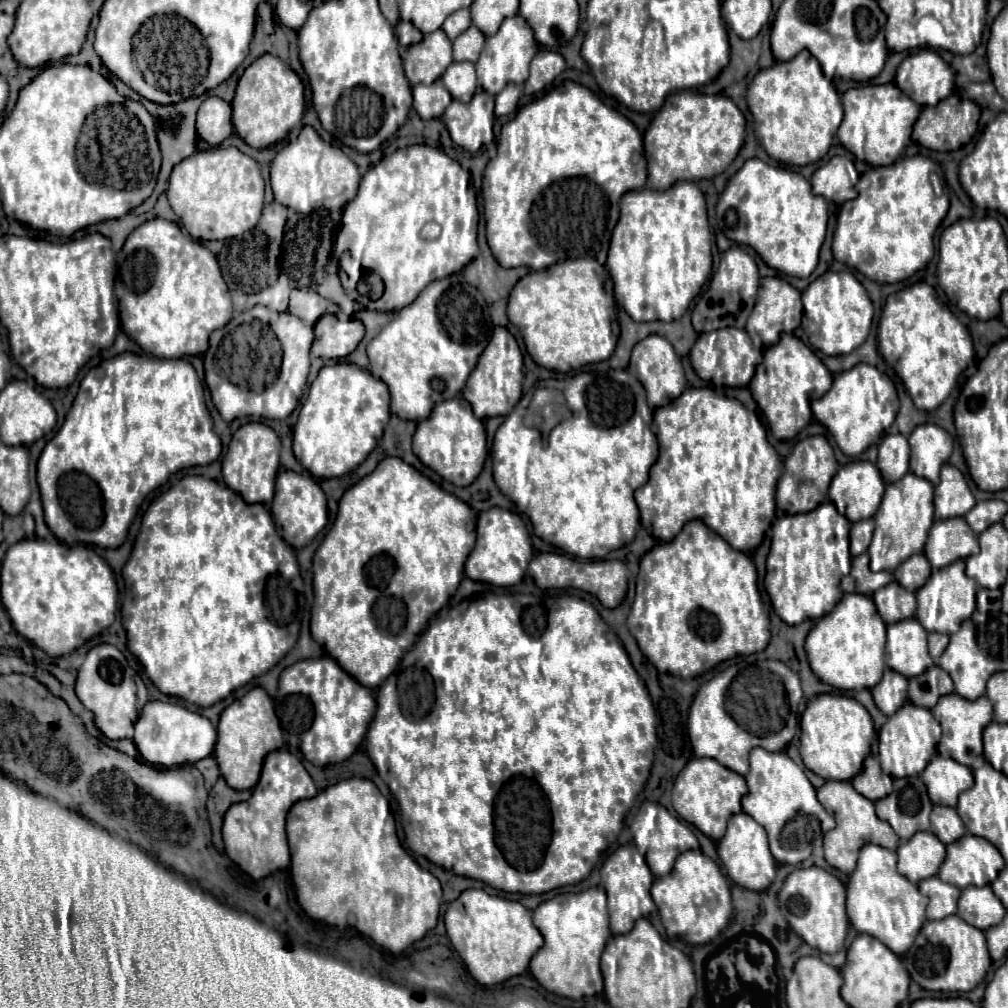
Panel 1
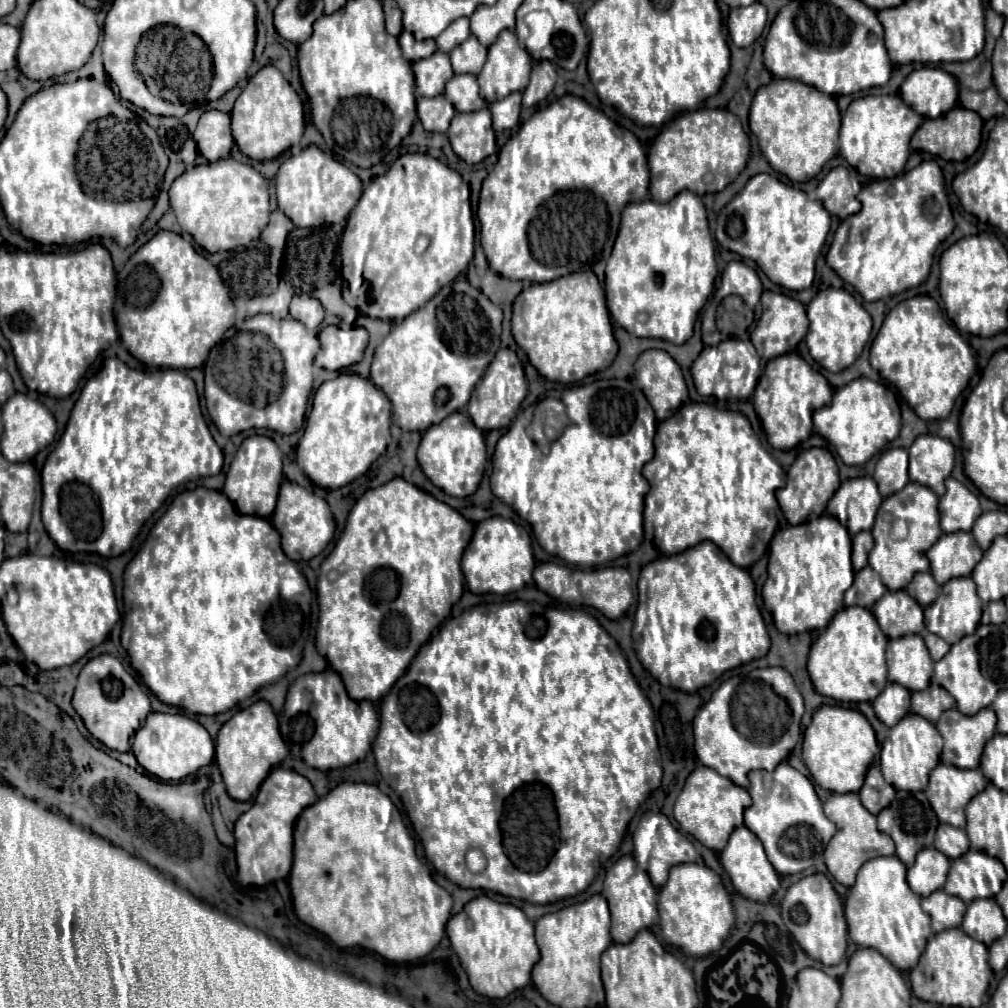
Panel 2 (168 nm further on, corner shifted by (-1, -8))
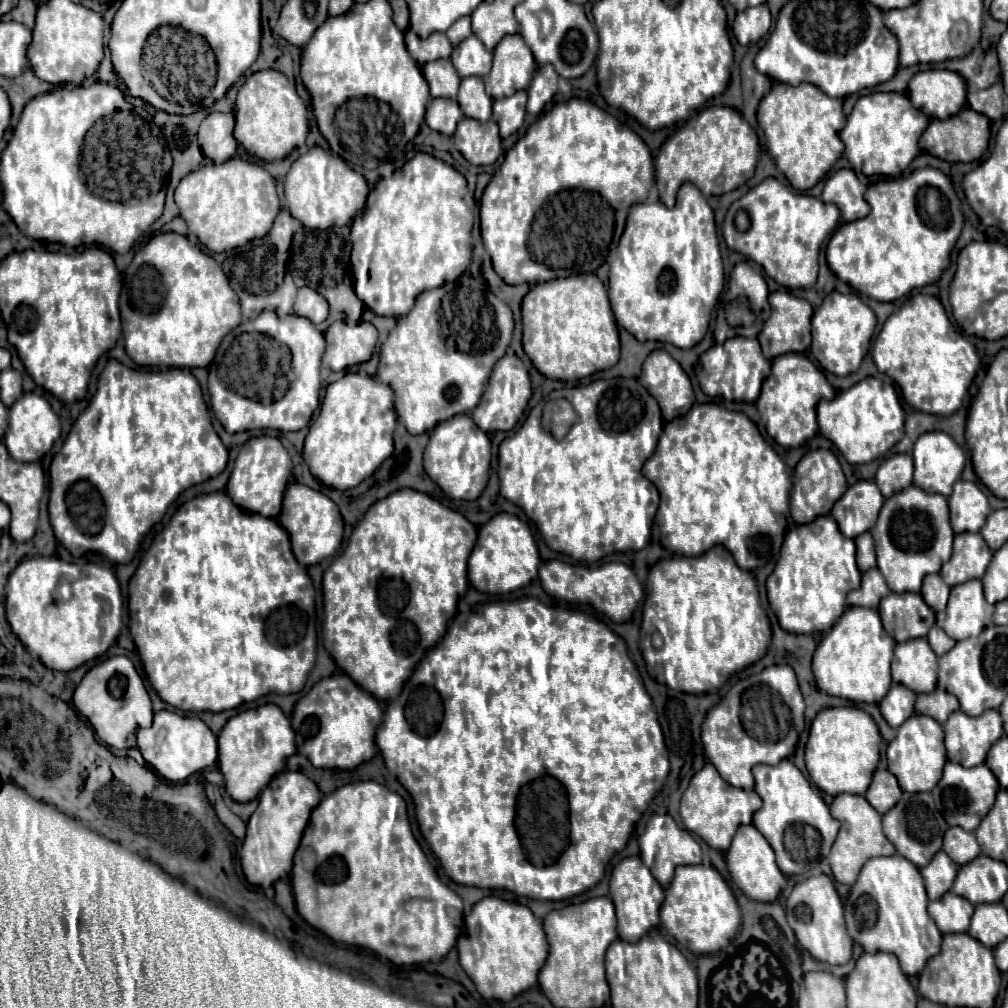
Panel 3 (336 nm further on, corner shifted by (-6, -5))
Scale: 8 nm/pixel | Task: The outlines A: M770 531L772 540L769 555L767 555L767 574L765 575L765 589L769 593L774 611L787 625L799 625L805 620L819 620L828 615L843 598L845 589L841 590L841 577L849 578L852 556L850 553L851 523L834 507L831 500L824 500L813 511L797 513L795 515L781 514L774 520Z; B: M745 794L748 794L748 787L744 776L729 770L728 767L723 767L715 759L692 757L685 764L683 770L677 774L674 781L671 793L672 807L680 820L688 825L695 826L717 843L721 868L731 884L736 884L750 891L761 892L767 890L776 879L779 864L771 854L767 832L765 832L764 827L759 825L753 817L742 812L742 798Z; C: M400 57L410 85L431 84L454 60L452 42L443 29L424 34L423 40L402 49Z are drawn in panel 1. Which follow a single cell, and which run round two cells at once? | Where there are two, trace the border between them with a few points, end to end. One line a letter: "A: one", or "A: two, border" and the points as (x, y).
A: one
B: two, border (741, 812), (736, 812), (727, 820), (724, 835), (717, 843)
C: one

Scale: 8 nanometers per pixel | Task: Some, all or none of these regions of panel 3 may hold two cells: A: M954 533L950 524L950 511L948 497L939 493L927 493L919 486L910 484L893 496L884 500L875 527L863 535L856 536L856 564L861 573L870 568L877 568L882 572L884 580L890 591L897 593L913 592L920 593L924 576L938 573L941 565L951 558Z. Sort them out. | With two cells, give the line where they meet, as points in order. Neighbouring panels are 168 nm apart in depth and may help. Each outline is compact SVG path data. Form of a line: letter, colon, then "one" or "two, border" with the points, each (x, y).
A: two, border (870, 531), (875, 542), (876, 567)

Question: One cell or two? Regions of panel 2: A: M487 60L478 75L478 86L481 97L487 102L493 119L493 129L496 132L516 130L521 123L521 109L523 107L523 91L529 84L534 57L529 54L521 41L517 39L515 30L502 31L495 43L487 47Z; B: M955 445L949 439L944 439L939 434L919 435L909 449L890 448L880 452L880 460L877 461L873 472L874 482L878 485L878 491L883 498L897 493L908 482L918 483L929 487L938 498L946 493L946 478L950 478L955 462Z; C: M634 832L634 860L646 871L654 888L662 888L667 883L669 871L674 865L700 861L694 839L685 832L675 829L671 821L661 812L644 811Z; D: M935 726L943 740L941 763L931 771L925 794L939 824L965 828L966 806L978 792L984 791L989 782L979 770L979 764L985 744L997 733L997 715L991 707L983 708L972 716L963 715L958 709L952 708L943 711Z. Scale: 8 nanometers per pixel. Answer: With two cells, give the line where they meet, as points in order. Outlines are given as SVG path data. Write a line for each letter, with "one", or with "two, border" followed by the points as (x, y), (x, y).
A: two, border (522, 92), (510, 92), (503, 98), (494, 100), (488, 105)
B: two, border (907, 450), (908, 466), (909, 481)
C: one
D: two, border (941, 762), (960, 768), (978, 769)

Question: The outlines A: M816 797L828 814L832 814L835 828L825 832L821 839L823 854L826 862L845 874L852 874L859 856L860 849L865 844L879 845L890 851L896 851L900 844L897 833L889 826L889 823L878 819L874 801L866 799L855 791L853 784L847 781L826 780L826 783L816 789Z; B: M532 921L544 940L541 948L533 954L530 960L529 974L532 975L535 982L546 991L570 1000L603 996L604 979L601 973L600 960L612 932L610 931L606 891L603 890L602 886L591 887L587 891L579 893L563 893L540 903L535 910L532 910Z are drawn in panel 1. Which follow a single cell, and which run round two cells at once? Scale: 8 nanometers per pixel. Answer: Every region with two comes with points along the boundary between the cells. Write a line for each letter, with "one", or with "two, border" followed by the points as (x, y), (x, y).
A: one
B: one

